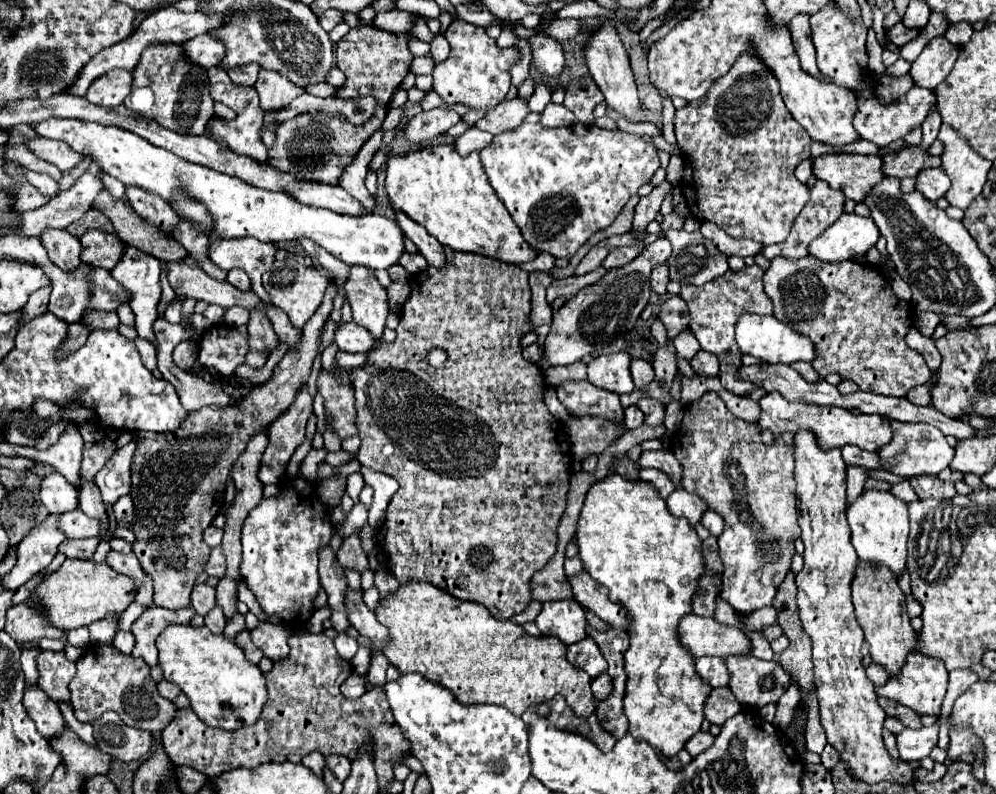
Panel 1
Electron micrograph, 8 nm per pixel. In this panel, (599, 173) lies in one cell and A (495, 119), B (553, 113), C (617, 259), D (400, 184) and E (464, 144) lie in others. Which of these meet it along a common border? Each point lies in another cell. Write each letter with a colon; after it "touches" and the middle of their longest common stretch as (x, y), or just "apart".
A: touches (509, 129)
B: touches (557, 126)
C: apart
D: touches (505, 206)
E: touches (488, 145)

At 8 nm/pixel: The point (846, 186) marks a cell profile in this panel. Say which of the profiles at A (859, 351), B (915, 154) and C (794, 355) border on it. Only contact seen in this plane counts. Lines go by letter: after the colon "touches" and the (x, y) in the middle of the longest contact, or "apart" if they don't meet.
A: apart
B: touches (882, 168)
C: apart

